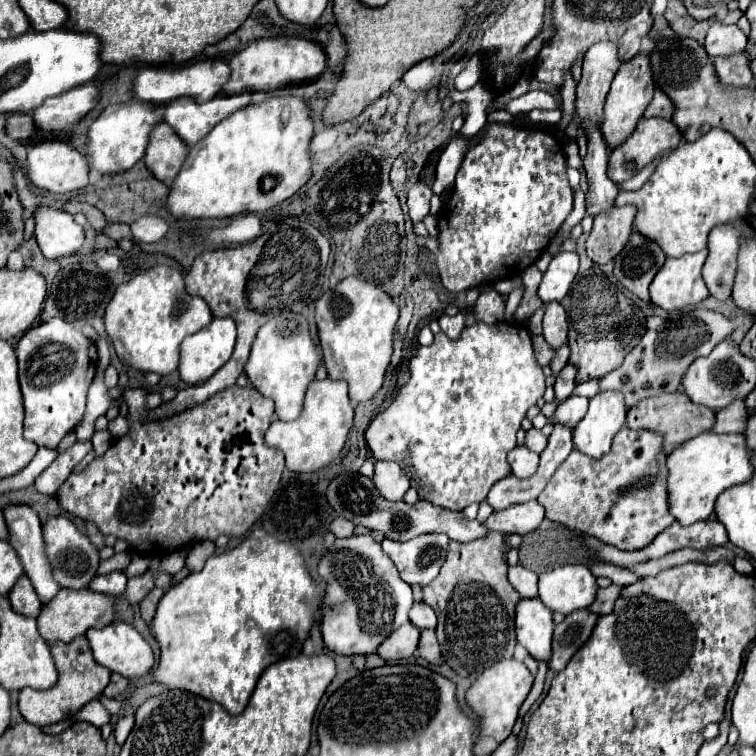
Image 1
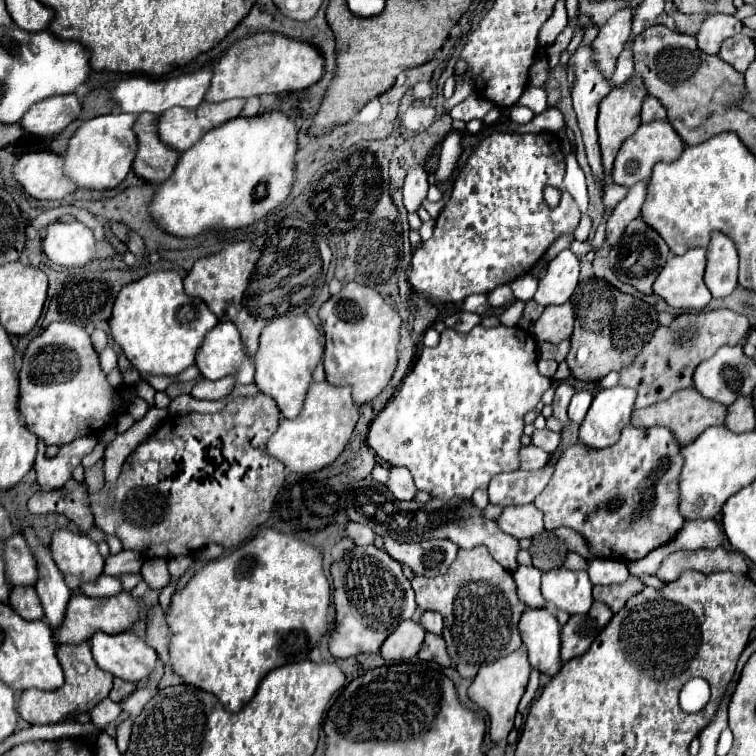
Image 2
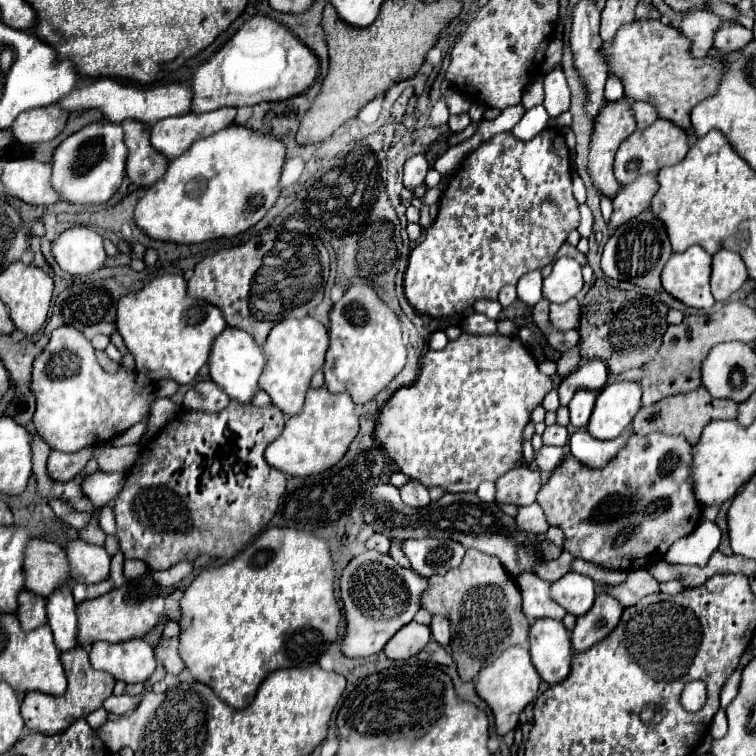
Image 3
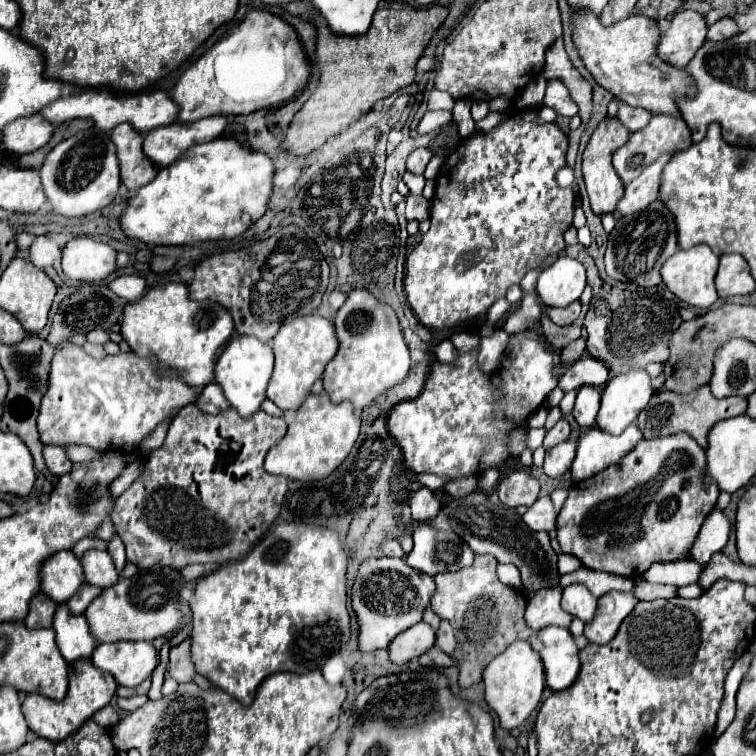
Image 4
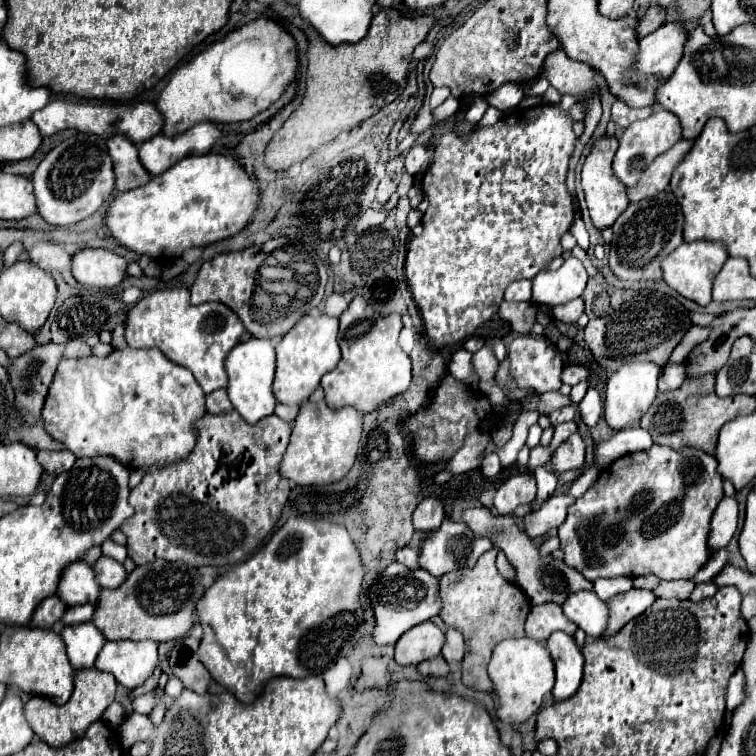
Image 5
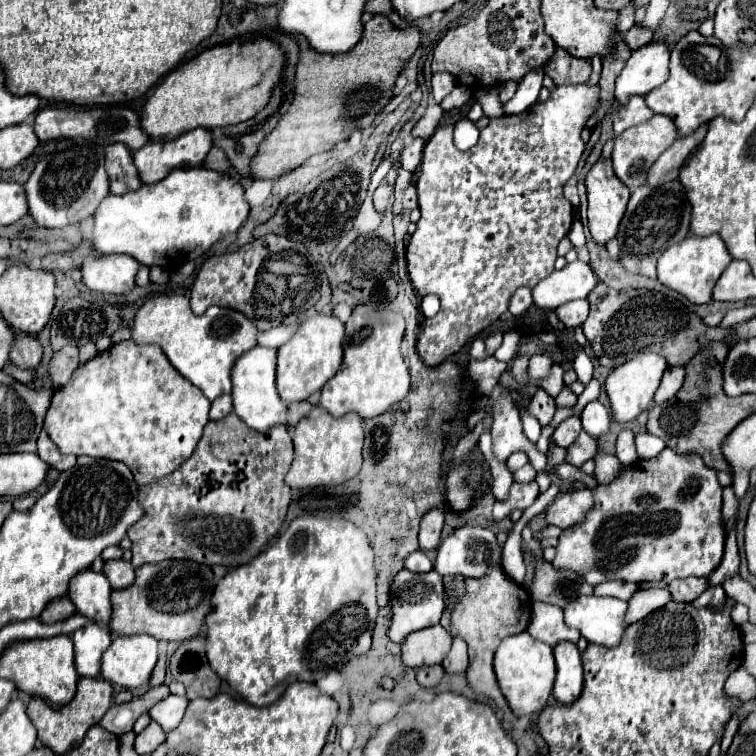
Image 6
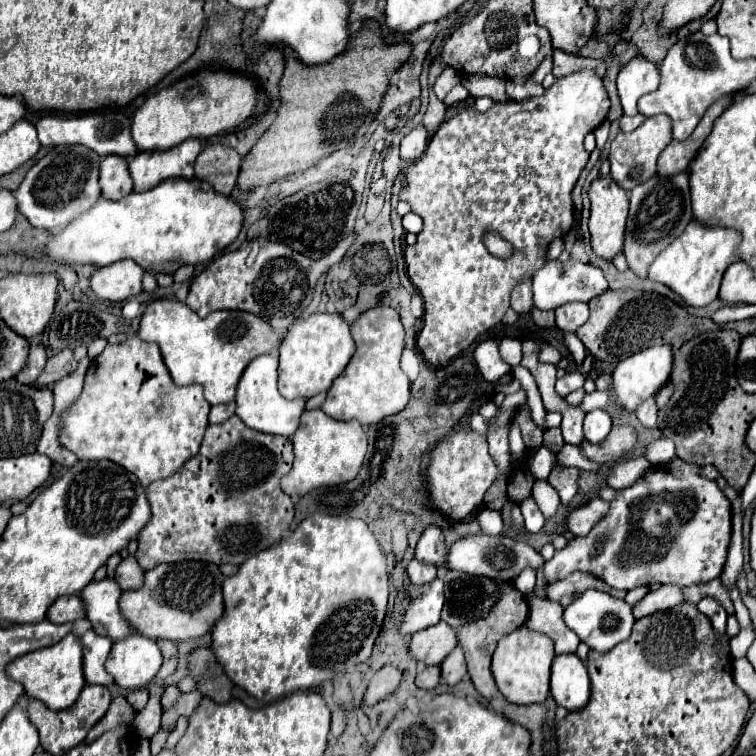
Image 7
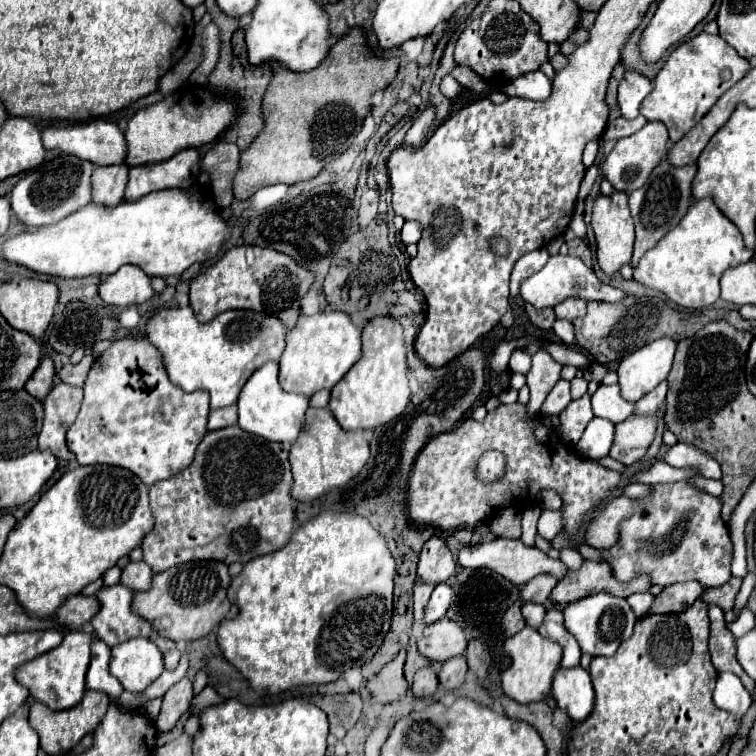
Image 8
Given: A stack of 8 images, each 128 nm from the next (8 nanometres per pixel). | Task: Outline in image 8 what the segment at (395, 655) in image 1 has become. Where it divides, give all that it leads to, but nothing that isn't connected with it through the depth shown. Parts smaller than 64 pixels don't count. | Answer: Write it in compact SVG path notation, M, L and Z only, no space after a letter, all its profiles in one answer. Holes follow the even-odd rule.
M450 618L426 626L418 638L418 650L430 662L446 662L448 658L464 656L466 648L468 638L464 630Z

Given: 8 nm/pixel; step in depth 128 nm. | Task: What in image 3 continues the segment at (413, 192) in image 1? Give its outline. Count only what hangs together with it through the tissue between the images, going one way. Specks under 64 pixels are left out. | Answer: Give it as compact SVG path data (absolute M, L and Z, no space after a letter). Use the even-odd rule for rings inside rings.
M416 154L412 156L406 164L404 164L404 186L406 188L416 188L424 182L424 176L428 172L428 162L424 158L424 154Z

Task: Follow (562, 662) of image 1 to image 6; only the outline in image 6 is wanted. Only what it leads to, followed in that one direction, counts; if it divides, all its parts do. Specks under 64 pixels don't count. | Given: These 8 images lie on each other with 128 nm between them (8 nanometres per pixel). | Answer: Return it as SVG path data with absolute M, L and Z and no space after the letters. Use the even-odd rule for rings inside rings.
M646 588L638 590L630 600L628 600L628 624L638 622L646 618L650 612L664 608L672 600L672 594L668 588Z

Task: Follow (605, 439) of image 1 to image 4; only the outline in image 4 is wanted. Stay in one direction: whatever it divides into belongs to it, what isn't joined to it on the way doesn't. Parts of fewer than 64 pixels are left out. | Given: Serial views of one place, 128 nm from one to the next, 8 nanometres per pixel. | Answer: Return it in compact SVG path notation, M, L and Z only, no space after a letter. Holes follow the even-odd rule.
M632 368L610 378L602 390L602 406L596 418L600 430L622 434L654 396L652 378L644 368Z

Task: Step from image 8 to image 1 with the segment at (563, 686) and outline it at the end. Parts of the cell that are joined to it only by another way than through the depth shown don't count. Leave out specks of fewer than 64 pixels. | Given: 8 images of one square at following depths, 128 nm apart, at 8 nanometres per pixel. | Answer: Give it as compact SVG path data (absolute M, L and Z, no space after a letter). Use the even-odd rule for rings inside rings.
M520 600L516 606L516 636L518 642L538 662L548 662L552 656L552 612L536 600Z

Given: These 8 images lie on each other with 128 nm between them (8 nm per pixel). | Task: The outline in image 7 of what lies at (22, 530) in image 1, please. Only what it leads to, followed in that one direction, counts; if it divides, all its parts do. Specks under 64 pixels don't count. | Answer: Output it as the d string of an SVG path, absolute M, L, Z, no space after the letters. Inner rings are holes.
M88 630L82 636L84 644L84 674L88 684L98 684L98 686L112 686L114 678L104 670L104 662L110 654L112 642L106 640L104 636L98 636L96 632Z

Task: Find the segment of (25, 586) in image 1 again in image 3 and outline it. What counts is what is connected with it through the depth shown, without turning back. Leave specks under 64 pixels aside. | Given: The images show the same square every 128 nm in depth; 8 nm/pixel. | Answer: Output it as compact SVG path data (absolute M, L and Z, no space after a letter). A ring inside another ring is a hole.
M20 592L20 608L18 608L18 620L24 630L34 630L42 624L48 624L46 618L46 600L42 596L36 596L34 592Z

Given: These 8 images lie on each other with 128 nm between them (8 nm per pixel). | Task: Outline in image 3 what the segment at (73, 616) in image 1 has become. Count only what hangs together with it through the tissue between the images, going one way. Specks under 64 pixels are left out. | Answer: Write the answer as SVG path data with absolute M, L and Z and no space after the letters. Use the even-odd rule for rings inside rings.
M146 572L140 578L130 580L120 588L112 588L108 594L84 600L84 604L76 606L78 612L78 628L80 628L80 644L90 646L98 640L106 642L124 642L132 638L142 638L148 634L158 622L164 620L164 597L162 586Z

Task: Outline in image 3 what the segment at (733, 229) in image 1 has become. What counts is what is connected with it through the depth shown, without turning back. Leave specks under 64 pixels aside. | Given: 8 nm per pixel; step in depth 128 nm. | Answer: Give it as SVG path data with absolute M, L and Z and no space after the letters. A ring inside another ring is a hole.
M720 250L714 254L710 284L712 284L712 294L718 302L738 292L746 280L748 280L748 270L740 254L730 250Z

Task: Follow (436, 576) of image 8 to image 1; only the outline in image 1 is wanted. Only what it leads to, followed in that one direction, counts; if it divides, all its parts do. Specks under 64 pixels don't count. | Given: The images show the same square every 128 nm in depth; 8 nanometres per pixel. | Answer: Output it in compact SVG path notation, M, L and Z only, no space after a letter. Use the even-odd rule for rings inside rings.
M378 460L374 468L376 468L374 484L378 492L386 500L402 500L410 488L410 480L404 474L404 470L396 462L382 462L382 460Z

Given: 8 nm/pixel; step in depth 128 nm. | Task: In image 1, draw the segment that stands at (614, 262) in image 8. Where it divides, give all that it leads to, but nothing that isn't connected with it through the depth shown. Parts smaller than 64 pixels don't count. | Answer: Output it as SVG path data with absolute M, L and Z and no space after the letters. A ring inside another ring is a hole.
M636 54L632 60L620 66L604 102L604 120L600 128L608 150L618 148L630 136L630 132L636 128L638 120L642 118L646 106L650 104L652 96L654 96L654 80L652 80L652 70L648 66L648 54Z

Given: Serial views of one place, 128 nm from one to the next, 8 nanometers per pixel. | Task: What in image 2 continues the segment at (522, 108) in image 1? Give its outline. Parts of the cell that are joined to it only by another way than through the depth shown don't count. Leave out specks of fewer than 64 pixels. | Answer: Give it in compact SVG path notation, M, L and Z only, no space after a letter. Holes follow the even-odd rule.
M528 86L524 90L524 96L520 96L520 100L516 104L530 108L534 114L540 114L546 110L546 92L544 92L544 88ZM468 96L466 100L462 100L460 104L456 104L452 110L450 110L450 118L452 120L462 120L462 122L468 122L468 120L483 119L484 116L495 105L489 100L480 100L478 96Z

